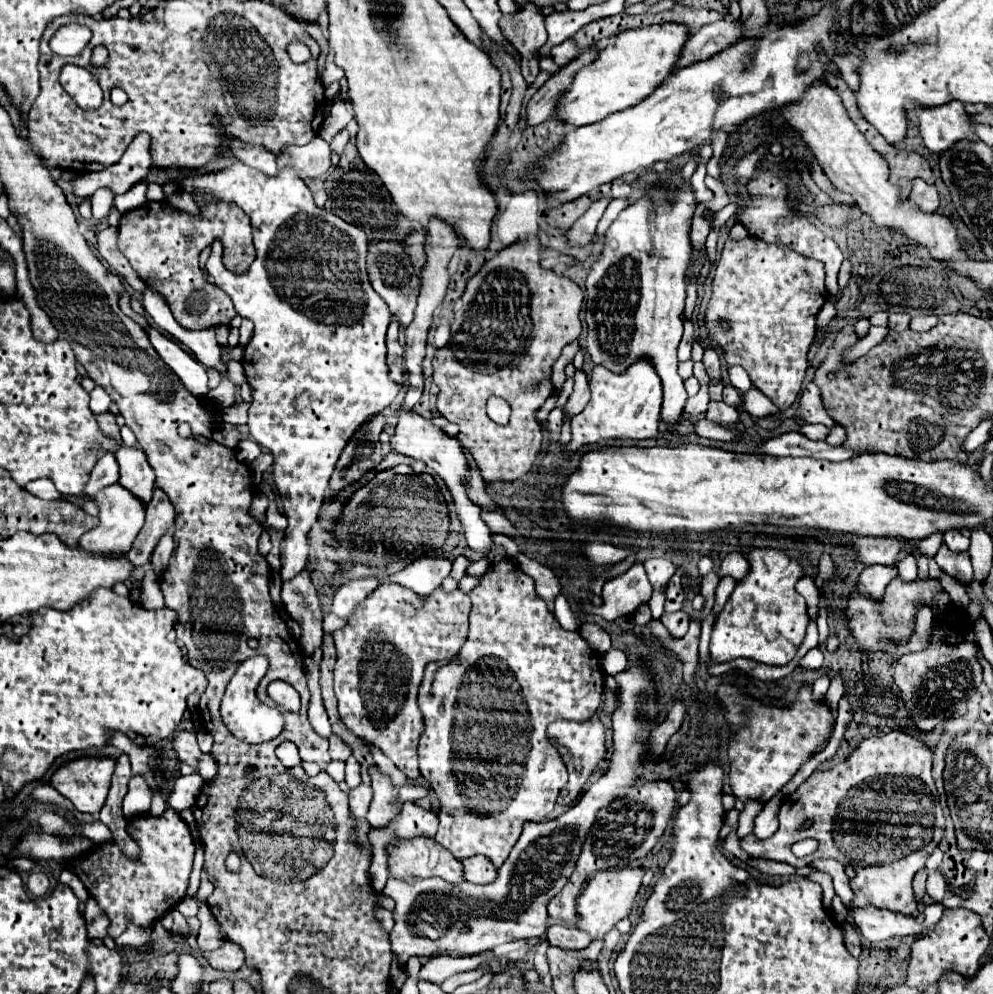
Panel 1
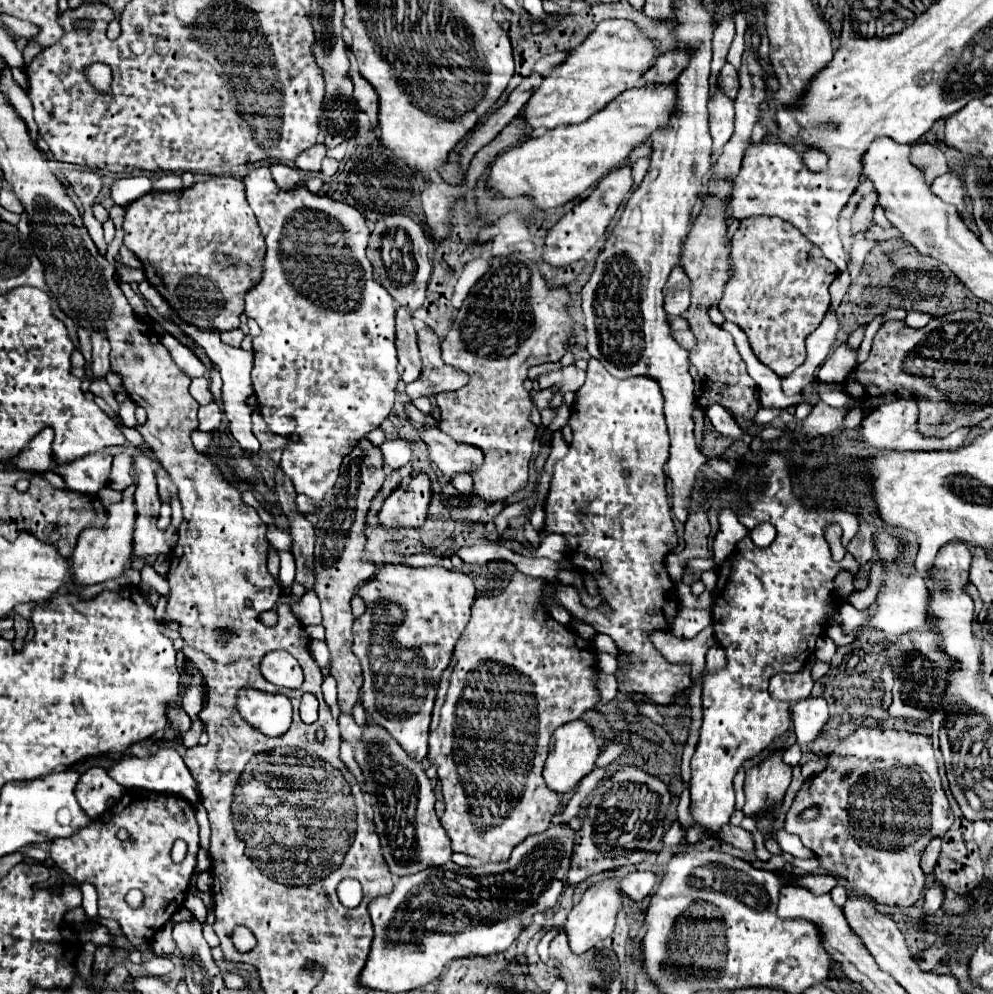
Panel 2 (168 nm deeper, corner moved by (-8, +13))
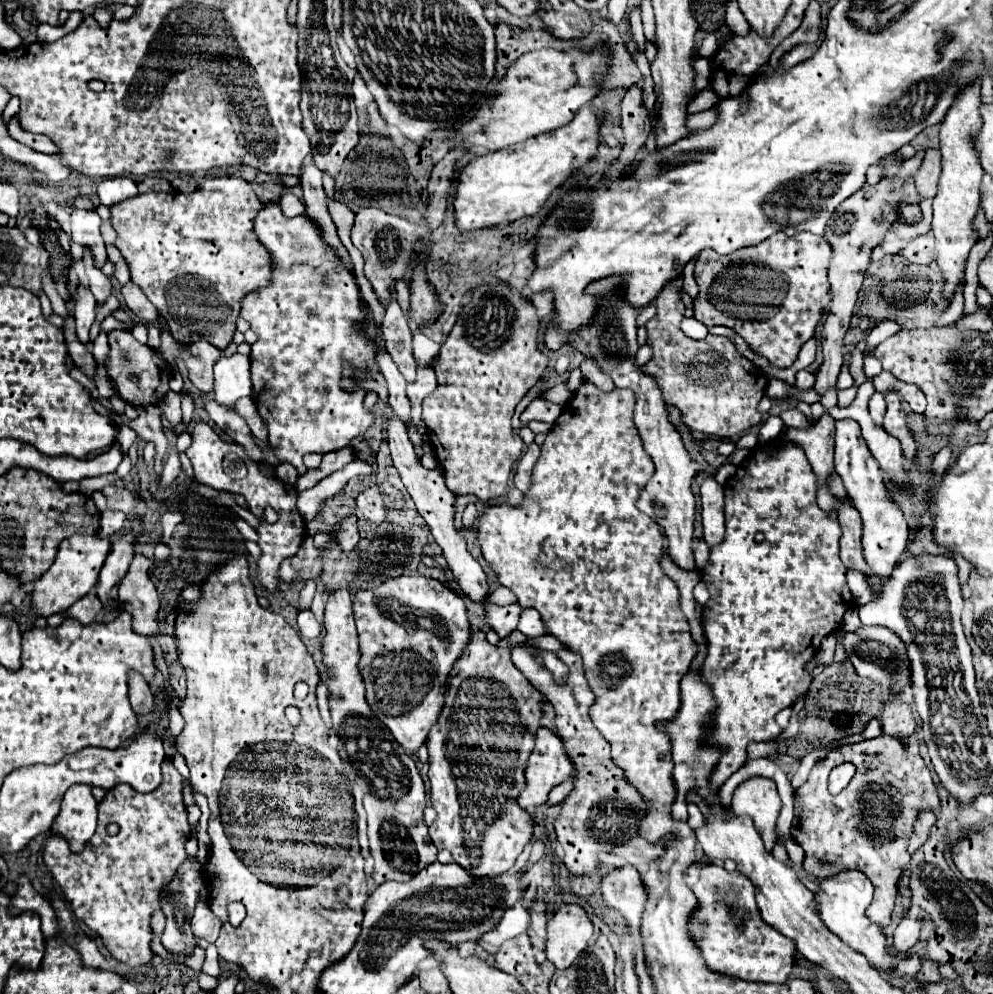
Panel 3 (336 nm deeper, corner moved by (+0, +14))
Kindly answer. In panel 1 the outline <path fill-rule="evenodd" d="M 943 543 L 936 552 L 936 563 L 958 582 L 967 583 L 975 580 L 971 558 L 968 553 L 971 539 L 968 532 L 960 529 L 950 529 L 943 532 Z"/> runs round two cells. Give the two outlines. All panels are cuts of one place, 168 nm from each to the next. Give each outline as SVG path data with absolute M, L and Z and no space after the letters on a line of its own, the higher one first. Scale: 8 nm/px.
M950 529L943 532L943 542L946 543L950 551L954 552L966 552L970 548L971 539L968 532L964 532L960 529Z
M943 542L934 559L943 572L958 582L967 583L975 580L968 551L960 553L950 551L946 543Z

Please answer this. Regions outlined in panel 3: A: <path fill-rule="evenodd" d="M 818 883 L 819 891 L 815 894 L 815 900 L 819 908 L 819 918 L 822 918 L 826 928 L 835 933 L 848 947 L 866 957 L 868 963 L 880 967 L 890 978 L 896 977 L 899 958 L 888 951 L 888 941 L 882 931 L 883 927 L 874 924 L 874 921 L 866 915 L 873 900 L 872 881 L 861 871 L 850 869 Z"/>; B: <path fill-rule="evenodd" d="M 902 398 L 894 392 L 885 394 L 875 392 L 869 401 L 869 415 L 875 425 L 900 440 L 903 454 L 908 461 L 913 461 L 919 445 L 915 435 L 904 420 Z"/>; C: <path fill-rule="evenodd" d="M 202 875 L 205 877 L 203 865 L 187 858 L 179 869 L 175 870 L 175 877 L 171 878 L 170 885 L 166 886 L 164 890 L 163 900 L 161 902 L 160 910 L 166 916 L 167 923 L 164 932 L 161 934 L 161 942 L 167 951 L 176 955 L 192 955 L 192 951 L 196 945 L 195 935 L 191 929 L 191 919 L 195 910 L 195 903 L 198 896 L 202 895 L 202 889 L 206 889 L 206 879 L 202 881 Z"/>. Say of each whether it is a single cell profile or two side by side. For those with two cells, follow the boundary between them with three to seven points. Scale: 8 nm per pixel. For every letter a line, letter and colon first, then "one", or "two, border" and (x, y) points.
A: one
B: two, border (885, 394), (886, 409), (882, 421), (883, 427)
C: one

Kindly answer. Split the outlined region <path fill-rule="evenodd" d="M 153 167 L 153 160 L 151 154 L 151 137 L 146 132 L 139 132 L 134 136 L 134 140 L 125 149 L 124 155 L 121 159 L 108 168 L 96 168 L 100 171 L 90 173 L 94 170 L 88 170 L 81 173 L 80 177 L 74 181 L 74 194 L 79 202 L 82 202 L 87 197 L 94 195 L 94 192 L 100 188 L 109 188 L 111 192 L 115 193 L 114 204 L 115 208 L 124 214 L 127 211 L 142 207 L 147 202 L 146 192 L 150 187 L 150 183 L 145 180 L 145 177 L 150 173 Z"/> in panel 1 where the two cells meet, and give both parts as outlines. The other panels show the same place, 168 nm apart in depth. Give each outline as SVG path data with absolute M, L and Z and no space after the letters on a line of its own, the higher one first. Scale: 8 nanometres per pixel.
M139 132L134 136L134 140L130 142L130 145L125 149L124 155L121 159L114 163L113 166L108 168L96 168L100 171L96 173L90 173L94 170L88 170L85 173L81 173L80 177L74 181L74 194L79 202L82 202L87 197L94 195L94 192L100 188L109 188L111 192L115 194L122 194L122 192L128 191L130 187L133 187L138 180L145 180L145 177L150 173L150 169L153 167L153 160L151 154L151 137L146 132Z
M138 180L138 183L130 187L128 191L122 192L122 194L115 194L113 206L122 214L142 207L147 202L146 192L150 185L146 180Z

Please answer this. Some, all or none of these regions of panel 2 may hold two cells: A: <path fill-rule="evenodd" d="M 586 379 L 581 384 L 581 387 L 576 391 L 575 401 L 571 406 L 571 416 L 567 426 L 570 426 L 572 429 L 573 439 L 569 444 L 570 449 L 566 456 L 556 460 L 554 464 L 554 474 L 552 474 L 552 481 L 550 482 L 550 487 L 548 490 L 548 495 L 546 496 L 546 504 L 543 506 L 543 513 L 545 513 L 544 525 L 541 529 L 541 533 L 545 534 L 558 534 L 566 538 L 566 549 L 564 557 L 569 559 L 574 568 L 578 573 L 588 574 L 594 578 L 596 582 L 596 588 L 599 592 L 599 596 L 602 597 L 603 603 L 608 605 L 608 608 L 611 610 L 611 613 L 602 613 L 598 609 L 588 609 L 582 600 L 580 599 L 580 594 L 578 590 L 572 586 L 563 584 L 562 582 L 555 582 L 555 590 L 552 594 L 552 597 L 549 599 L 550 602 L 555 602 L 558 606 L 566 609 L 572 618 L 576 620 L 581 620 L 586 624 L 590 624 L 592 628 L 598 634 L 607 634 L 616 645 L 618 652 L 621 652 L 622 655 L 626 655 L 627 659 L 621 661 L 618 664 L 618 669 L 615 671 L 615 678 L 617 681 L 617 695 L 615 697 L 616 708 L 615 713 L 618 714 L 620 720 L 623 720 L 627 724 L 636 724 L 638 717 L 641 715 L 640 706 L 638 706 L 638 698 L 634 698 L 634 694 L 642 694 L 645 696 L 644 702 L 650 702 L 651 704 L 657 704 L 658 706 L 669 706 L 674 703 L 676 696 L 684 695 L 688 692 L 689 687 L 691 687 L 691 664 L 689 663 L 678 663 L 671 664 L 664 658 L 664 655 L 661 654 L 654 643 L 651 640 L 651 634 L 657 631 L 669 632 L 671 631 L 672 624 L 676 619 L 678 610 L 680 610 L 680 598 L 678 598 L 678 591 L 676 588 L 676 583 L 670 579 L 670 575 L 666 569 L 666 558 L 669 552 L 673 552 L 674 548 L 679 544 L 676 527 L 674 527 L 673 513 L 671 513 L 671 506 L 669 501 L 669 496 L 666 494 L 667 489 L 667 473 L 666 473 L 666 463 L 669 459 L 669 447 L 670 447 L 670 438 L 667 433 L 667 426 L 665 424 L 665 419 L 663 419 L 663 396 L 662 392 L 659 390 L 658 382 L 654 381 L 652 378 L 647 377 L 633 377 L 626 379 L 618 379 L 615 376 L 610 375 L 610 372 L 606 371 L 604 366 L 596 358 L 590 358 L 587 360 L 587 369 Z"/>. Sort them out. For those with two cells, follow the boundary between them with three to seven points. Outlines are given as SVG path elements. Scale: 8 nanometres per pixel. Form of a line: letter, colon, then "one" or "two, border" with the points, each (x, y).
A: one

